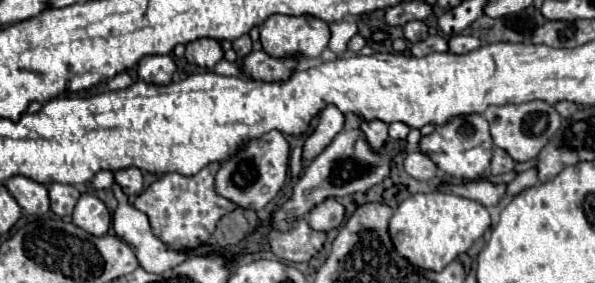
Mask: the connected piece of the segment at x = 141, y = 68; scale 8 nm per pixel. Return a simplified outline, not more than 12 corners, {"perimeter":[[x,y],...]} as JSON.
{"perimeter":[[147,55],[137,65],[143,81],[171,83],[169,55]]}

